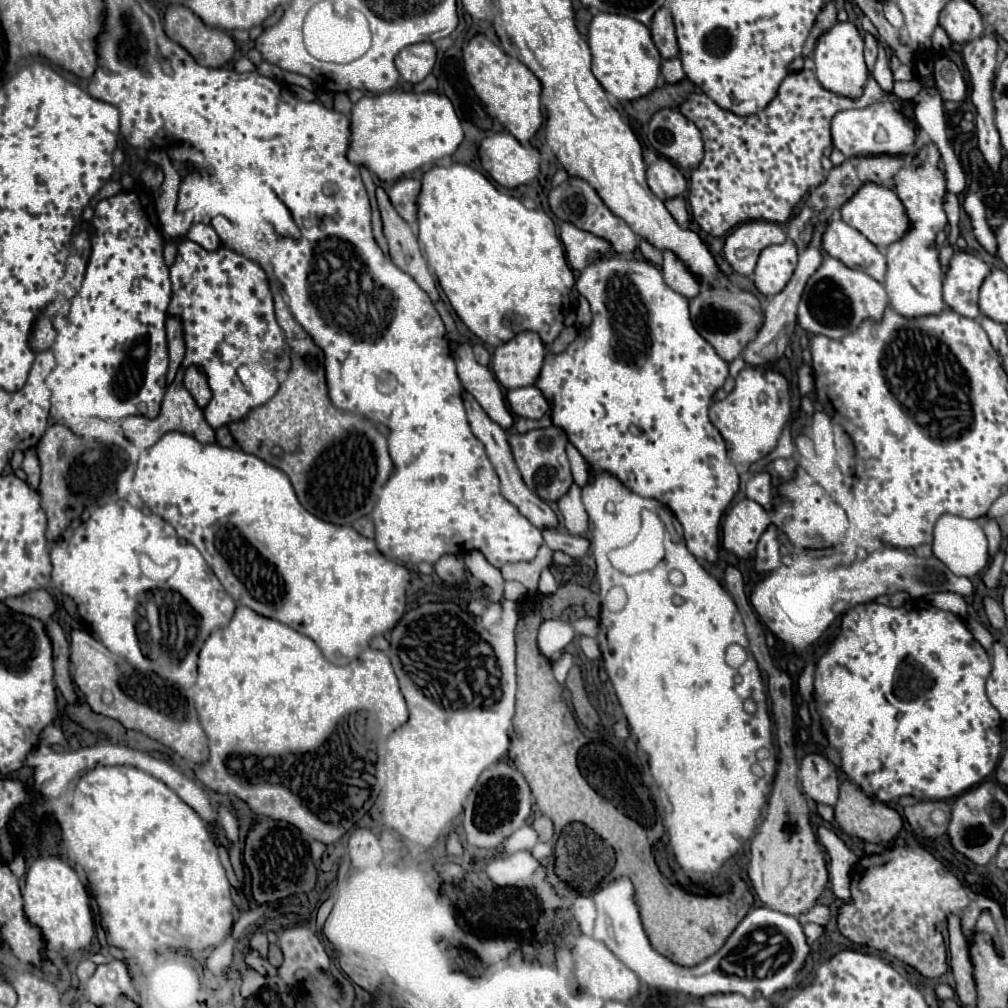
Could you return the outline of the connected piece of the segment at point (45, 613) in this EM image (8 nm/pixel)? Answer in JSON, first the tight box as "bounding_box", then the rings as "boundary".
{"bounding_box":[4,589,56,621],"boundary":[[[44,589],[30,591],[30,593],[20,595],[20,597],[10,597],[4,603],[10,609],[14,609],[18,613],[24,613],[24,615],[30,615],[30,617],[36,617],[40,621],[48,621],[56,611],[56,603],[54,603],[52,595]]]}

